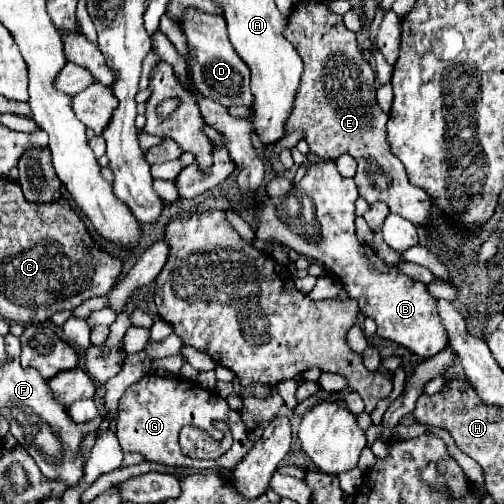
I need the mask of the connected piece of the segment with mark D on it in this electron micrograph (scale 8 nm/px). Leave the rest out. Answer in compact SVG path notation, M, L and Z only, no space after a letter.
M186 8L180 18L180 28L188 40L188 68L196 90L202 92L206 98L214 98L222 102L222 106L246 106L250 108L252 94L250 94L250 74L246 64L234 54L230 40L226 38L226 20L222 14L208 14L198 8Z

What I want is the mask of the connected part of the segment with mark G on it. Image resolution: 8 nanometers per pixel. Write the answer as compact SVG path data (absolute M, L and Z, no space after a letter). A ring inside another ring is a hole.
M146 374L140 382L132 384L120 398L116 434L122 452L138 452L148 462L162 462L168 466L184 466L194 470L234 470L234 466L250 450L250 436L246 434L242 416L236 410L232 410L224 398L216 398L214 392L200 388L196 382L184 378L162 378L156 374ZM218 422L228 424L234 436L234 444L224 456L220 456L218 460L194 460L182 454L178 444L178 432L182 426L194 424L210 432L216 440L222 440L224 432L218 428Z

